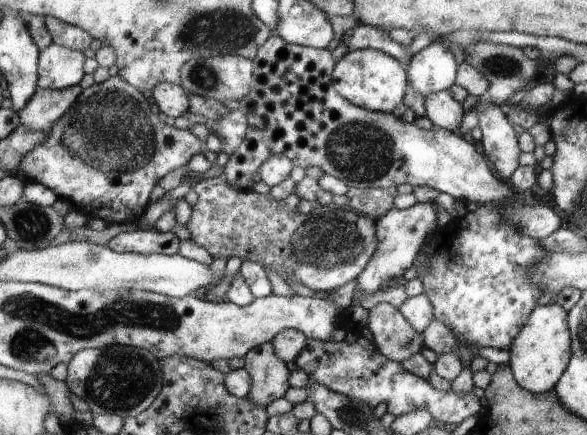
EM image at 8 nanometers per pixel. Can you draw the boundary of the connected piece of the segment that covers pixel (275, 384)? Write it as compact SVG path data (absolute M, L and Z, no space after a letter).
M270 342L252 348L243 358L244 369L252 380L248 399L267 407L273 400L284 396L290 387L287 382L290 370L286 362L275 354Z

